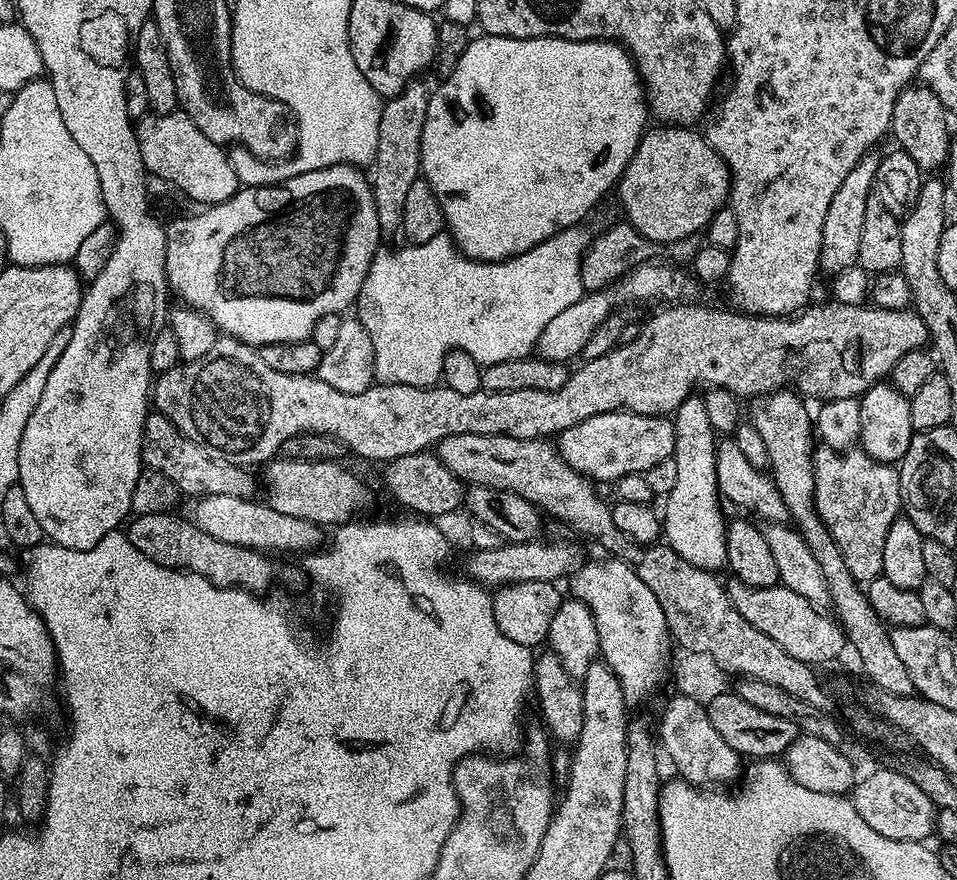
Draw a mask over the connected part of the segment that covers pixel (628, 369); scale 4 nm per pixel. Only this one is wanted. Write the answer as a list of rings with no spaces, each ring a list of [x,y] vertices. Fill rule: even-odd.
[[[680,302],[675,306],[668,306],[665,312],[660,312],[657,316],[652,316],[644,325],[639,325],[634,339],[621,343],[621,348],[612,348],[609,352],[604,352],[601,356],[596,356],[593,360],[588,360],[580,369],[573,371],[569,375],[566,386],[562,386],[553,392],[546,390],[506,390],[505,392],[486,392],[478,390],[474,394],[458,394],[458,390],[450,390],[447,386],[433,386],[431,388],[419,388],[409,384],[382,384],[373,383],[371,388],[358,394],[345,394],[342,390],[334,390],[334,386],[326,386],[315,375],[291,376],[282,374],[278,370],[266,366],[262,362],[259,351],[251,344],[243,344],[241,340],[235,340],[232,336],[221,335],[214,342],[210,354],[206,354],[197,360],[190,360],[174,365],[170,370],[159,373],[155,377],[154,387],[151,389],[150,396],[154,401],[155,411],[162,413],[186,438],[193,440],[202,450],[206,450],[215,460],[225,460],[231,464],[241,466],[253,466],[252,464],[263,465],[273,459],[279,453],[282,442],[286,438],[294,438],[299,432],[318,432],[322,436],[332,436],[340,441],[345,449],[357,452],[360,456],[365,456],[368,460],[381,460],[387,462],[397,460],[406,454],[414,454],[431,449],[439,445],[442,438],[450,438],[454,434],[486,434],[487,436],[509,436],[510,438],[522,438],[523,440],[534,440],[537,438],[552,438],[557,434],[565,432],[570,426],[578,426],[586,422],[586,418],[594,418],[598,414],[607,412],[637,412],[643,416],[663,416],[675,412],[679,404],[688,396],[693,395],[696,383],[704,384],[708,388],[725,388],[735,393],[737,397],[755,398],[769,392],[778,392],[791,386],[801,397],[809,398],[813,396],[816,402],[825,400],[837,400],[838,398],[857,398],[864,395],[873,384],[883,381],[885,377],[894,370],[894,362],[902,358],[902,354],[910,354],[910,350],[924,348],[929,343],[928,331],[922,322],[922,318],[917,316],[915,311],[901,310],[899,308],[878,308],[875,306],[865,306],[864,304],[816,304],[805,307],[803,310],[787,317],[777,318],[775,316],[750,316],[739,310],[723,312],[720,308],[703,308],[700,304],[688,304],[692,302]]]

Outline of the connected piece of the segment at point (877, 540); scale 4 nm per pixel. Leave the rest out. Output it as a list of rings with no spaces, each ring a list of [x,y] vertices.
[[[821,447],[815,453],[814,500],[832,500],[832,508],[823,509],[828,531],[836,539],[838,550],[858,582],[867,582],[882,573],[882,546],[886,534],[902,512],[900,473],[891,464],[883,464],[863,450],[834,452]]]

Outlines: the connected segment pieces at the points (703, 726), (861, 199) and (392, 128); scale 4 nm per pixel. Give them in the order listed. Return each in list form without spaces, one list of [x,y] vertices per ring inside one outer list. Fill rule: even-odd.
[[[679,694],[673,697],[660,716],[658,740],[663,755],[665,752],[672,756],[681,778],[696,784],[692,786],[724,786],[727,780],[732,780],[735,776],[737,779],[742,772],[742,757],[733,748],[726,746],[726,742],[722,742],[722,734],[710,726],[707,707],[694,698]]]
[[[869,154],[862,157],[850,170],[850,174],[842,178],[842,186],[838,186],[834,198],[830,198],[830,210],[826,210],[826,222],[822,226],[822,246],[820,247],[820,268],[828,271],[828,274],[851,268],[858,261],[862,222],[865,221],[867,200],[874,192],[879,165],[879,155]]]
[[[420,80],[409,83],[394,97],[389,97],[381,107],[378,126],[378,148],[370,165],[370,183],[381,237],[396,235],[401,229],[407,191],[420,176],[421,134],[426,120],[426,106],[430,95]]]

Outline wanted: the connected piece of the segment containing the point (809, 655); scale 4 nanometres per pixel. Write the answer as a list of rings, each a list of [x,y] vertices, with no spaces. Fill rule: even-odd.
[[[735,578],[729,581],[726,591],[731,604],[748,624],[756,630],[761,630],[767,637],[773,638],[774,642],[786,650],[786,654],[813,666],[833,663],[837,659],[847,642],[847,637],[842,626],[833,617],[828,618],[827,613],[781,584],[754,588]]]

